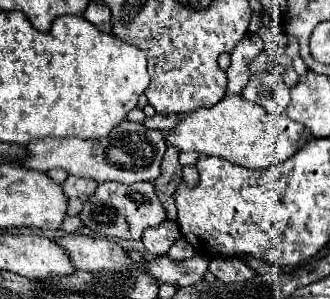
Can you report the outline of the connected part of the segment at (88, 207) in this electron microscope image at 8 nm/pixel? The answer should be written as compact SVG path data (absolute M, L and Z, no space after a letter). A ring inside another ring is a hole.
M114 181L100 183L96 193L88 199L84 205L84 211L80 213L82 223L96 231L102 237L118 237L118 239L142 239L142 233L148 227L156 227L166 221L166 209L162 207L154 185L152 183L132 183L132 185L122 185ZM128 189L134 189L128 195Z

